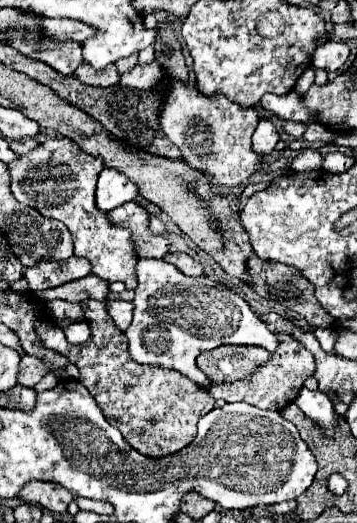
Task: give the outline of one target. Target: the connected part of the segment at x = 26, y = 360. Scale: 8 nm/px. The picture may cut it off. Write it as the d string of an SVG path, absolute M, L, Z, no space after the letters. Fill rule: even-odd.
M21 354L21 362L19 362L19 374L17 374L17 384L19 386L27 386L33 388L45 374L49 372L45 360L37 358L37 356L29 356L29 354Z

